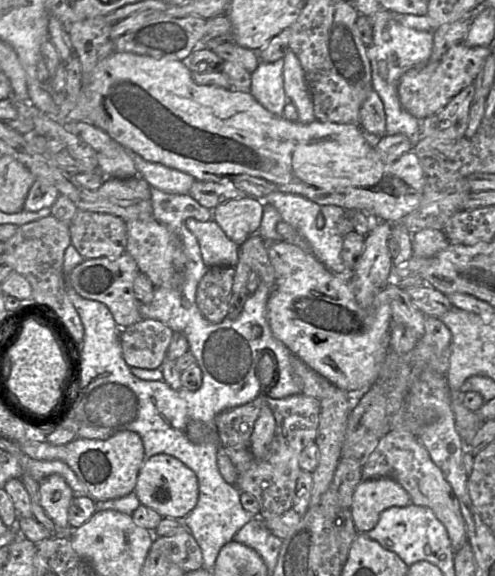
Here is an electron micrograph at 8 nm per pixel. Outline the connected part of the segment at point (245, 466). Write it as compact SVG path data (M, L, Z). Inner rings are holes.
M302 393L283 399L260 395L247 404L224 410L215 417L220 443L238 474L235 486L240 492L249 493L257 499L260 507L258 517L262 520L272 519L293 507L301 471L299 457L302 450L316 440L320 411L320 401ZM265 405L271 409L276 427L266 457L257 461L251 452L251 436Z

